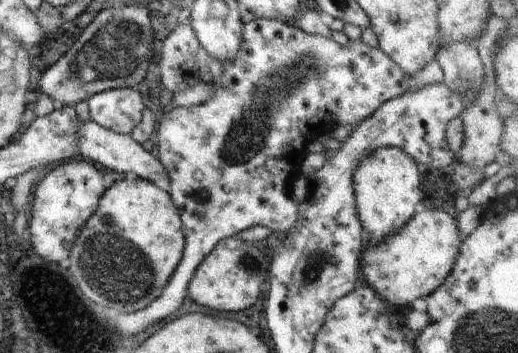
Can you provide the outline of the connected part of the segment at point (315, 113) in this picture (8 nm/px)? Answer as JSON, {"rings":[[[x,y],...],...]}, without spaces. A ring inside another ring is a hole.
{"rings":[[[256,18],[243,24],[242,43],[238,48],[238,53],[231,60],[225,61],[222,64],[222,71],[218,81],[210,82],[214,90],[212,97],[199,105],[184,108],[177,107],[176,109],[172,109],[172,111],[164,109],[164,113],[157,121],[154,135],[154,155],[160,160],[160,163],[162,163],[168,174],[170,184],[169,194],[183,223],[185,246],[182,259],[178,267],[174,270],[172,277],[165,285],[162,295],[160,295],[152,305],[148,305],[146,309],[136,311],[136,313],[130,313],[130,315],[122,315],[122,319],[116,319],[116,325],[114,325],[116,331],[118,331],[120,335],[138,335],[138,333],[140,333],[142,329],[146,329],[150,323],[170,319],[170,315],[176,313],[176,311],[180,309],[180,305],[184,303],[184,299],[189,296],[189,283],[192,281],[192,277],[194,277],[196,268],[223,239],[232,237],[236,235],[236,233],[240,233],[240,231],[244,231],[244,229],[254,227],[255,225],[264,225],[264,227],[272,229],[273,232],[284,235],[290,231],[298,219],[298,203],[290,196],[289,185],[291,178],[299,173],[300,162],[306,157],[306,144],[309,140],[316,140],[317,137],[323,133],[330,134],[340,125],[356,127],[362,120],[365,120],[366,117],[370,117],[383,103],[400,97],[413,88],[437,84],[442,82],[443,79],[442,66],[436,58],[430,60],[426,65],[423,65],[422,69],[419,69],[416,73],[407,74],[403,72],[403,69],[390,56],[387,56],[382,49],[378,46],[371,47],[361,39],[349,40],[349,46],[343,46],[335,39],[306,33],[294,24],[289,24],[285,21]]]}

